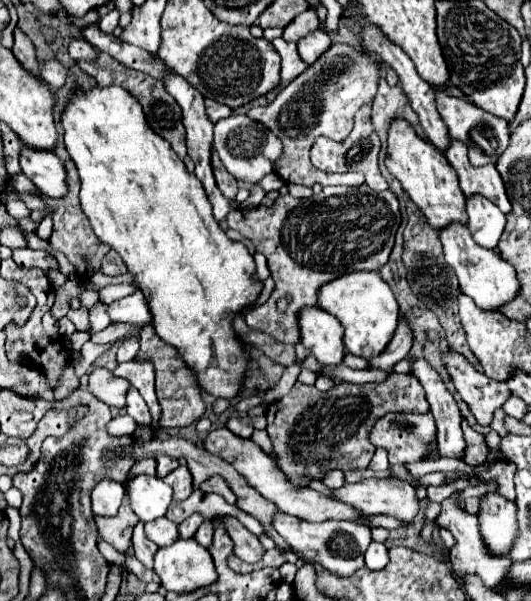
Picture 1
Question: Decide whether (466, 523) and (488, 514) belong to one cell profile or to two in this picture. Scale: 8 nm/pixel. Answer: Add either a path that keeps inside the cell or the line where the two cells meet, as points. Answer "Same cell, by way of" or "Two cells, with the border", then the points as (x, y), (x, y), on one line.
Two cells, with the border (476, 514), (478, 519), (479, 533), (480, 536), (483, 538), (483, 543), (485, 544), (487, 551), (492, 556), (510, 556)

